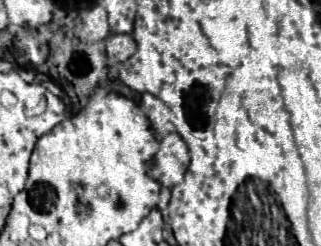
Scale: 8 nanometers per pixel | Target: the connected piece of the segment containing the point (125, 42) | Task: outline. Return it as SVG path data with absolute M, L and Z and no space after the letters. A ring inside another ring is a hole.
M110 34L108 38L106 38L106 52L108 52L108 56L112 56L112 58L126 58L126 56L130 56L132 52L136 50L136 46L134 46L134 42L132 42L132 38L130 36L126 36L126 34Z

